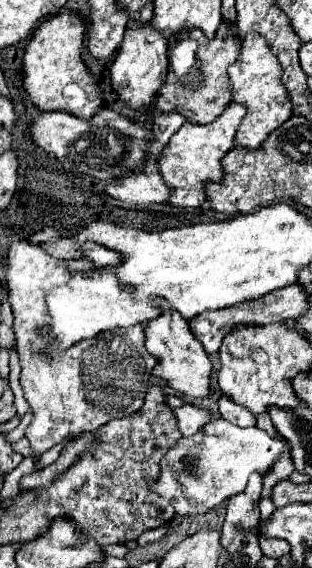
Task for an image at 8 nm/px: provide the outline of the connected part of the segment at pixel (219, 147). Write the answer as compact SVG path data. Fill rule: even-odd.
M231 103L215 121L207 125L195 125L195 123L183 123L183 127L169 139L165 149L161 151L161 157L157 159L159 173L165 181L165 185L171 189L169 205L173 207L201 207L205 203L205 183L223 179L223 167L221 159L225 153L233 147L233 137L237 133L239 121L245 115L245 107Z

